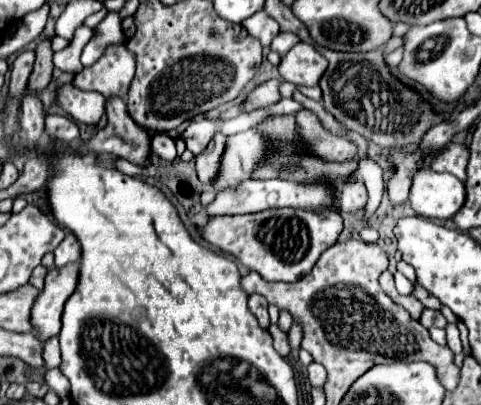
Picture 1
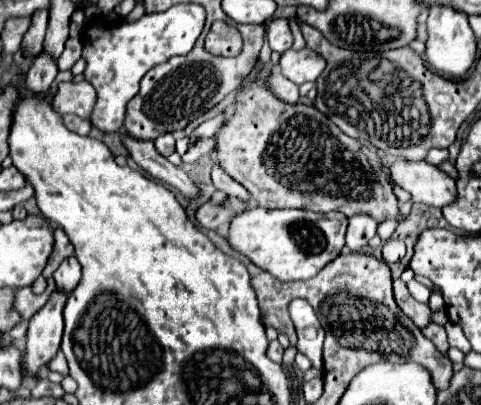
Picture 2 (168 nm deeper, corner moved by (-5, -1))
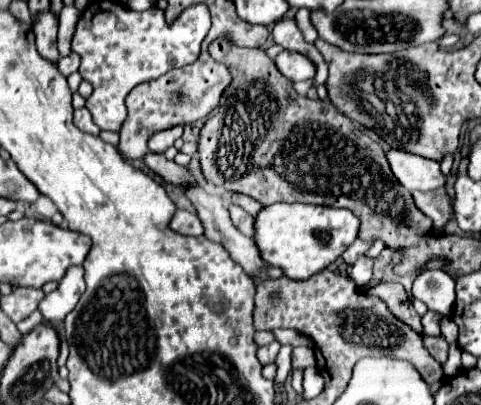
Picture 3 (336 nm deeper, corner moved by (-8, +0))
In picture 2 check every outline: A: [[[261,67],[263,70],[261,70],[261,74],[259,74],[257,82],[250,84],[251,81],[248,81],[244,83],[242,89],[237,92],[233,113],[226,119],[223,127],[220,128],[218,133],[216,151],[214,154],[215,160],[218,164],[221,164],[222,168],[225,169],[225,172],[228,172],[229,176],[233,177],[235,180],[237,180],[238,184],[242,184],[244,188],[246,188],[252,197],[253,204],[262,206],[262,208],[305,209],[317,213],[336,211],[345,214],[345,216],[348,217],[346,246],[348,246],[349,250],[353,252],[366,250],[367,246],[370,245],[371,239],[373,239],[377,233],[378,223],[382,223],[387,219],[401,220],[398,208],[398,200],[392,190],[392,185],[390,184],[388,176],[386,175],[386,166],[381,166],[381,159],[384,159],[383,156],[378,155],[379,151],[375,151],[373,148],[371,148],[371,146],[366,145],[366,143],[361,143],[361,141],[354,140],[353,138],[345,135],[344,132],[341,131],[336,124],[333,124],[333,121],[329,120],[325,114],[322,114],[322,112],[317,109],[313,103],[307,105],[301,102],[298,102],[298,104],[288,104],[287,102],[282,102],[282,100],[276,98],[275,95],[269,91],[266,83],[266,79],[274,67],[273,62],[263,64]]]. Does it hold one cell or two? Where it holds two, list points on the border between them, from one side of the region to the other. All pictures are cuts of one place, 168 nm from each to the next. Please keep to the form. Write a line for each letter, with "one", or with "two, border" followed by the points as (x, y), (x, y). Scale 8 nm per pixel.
A: two, border (348, 217), (353, 213), (363, 211), (377, 223)

